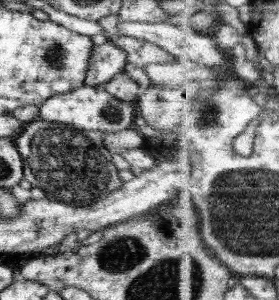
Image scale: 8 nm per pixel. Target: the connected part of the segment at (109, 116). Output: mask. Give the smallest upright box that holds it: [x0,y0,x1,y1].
[39,85,134,133]

